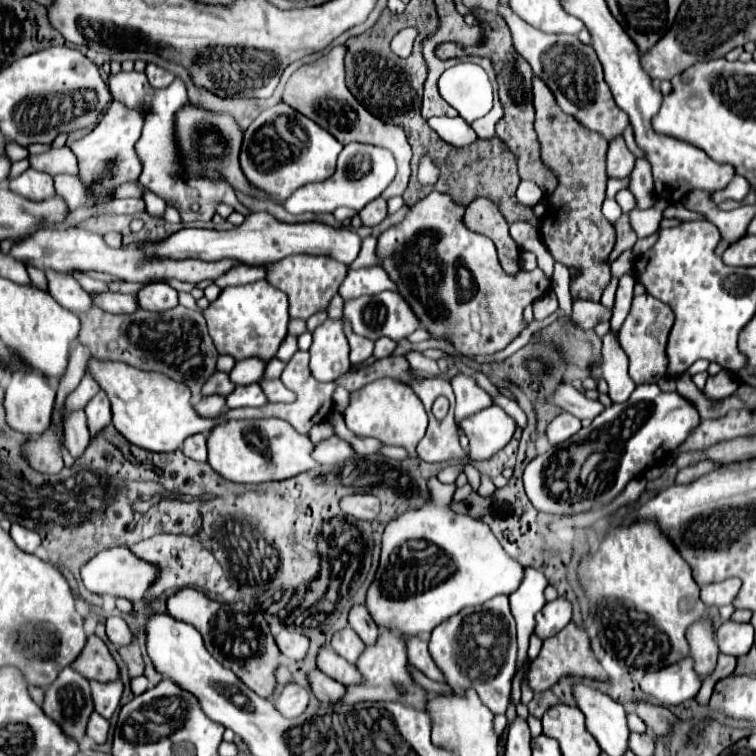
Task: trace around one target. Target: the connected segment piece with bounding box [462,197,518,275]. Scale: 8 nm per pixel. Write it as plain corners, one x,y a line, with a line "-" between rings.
476,199
466,207
464,213
464,225
474,231
480,233
488,239
494,241
496,249
498,249
498,259
500,265
506,273
514,275
518,273
518,257
516,257
516,243
508,233
508,223
504,221
504,217
500,215
498,207
490,201
490,199

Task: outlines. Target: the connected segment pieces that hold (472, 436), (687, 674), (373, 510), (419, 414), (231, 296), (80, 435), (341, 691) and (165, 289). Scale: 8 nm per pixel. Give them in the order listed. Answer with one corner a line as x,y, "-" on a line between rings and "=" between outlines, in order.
490,405
462,419
460,429
470,439
470,457
480,461
492,457
512,439
516,423
498,405
=
686,657
684,661
678,661
668,669
644,675
640,687
654,699
654,703
670,707
694,699
700,689
700,677
692,667
692,659
=
370,493
348,495
340,501
340,507
346,515
352,515
356,519
366,519
366,521
376,519
376,515
380,513
380,501
=
378,379
364,385
360,391
350,393
350,405
344,411
346,427
362,437
374,437
384,445
398,445
408,449
410,457
416,457
414,445
424,437
428,427
428,415
416,393
394,379
=
268,281
226,287
222,289
220,297
204,311
204,319
220,355
232,355
238,361
246,357
270,361
286,337
288,297
280,289
274,289
=
82,409
70,411
64,419
64,437
66,437
66,447
72,453
72,457
80,457
82,451
86,449
90,441
90,431
86,425
86,417
=
312,671
310,673
310,685
314,695
320,699
320,703
328,703
328,705
336,705
342,701
342,697
346,695
346,687
330,677
326,677
322,671
=
150,283
138,291
136,299
142,309
162,313
162,311
170,311
178,305
178,291
174,291
166,283

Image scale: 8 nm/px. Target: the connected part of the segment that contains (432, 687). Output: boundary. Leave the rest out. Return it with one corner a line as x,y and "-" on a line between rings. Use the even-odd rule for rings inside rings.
411,664
408,665
408,670
412,673
414,677
414,681
420,684
420,686
424,687
430,694
451,694
453,693
452,688
447,683
439,683
432,681
428,677
426,677
422,672
418,671

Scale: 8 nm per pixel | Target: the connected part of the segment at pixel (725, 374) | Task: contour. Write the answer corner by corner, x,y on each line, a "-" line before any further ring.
720,371
718,375
708,377
708,383
704,387
704,395
710,401
720,401
720,399
734,395
736,389
738,389
738,381
734,379
734,375
730,371

